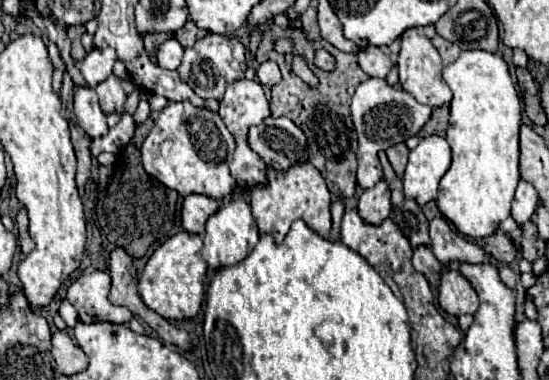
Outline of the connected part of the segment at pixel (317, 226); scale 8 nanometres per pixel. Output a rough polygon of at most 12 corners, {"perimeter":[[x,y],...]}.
{"perimeter":[[310,164],[268,168],[250,192],[260,234],[280,244],[294,220],[330,234],[330,192]]}

